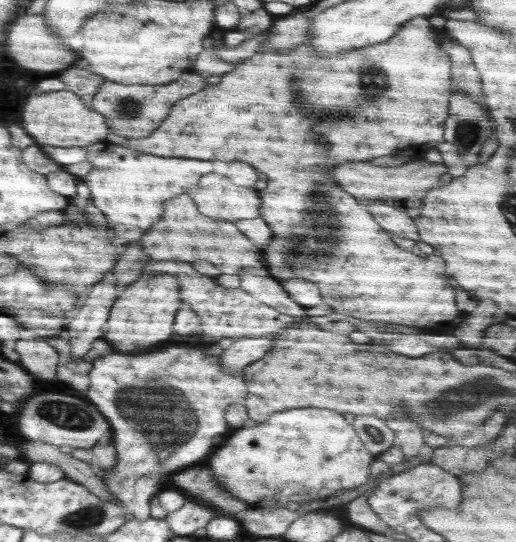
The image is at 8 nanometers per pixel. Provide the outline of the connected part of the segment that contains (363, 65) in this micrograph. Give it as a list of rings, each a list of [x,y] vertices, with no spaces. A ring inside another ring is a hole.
[[[418,16],[405,22],[396,35],[384,43],[327,58],[316,57],[312,46],[304,43],[288,53],[260,53],[244,63],[236,63],[230,73],[222,74],[220,83],[208,83],[198,93],[174,103],[166,119],[150,137],[126,139],[109,133],[108,141],[150,155],[227,163],[241,161],[264,173],[268,185],[260,193],[260,217],[276,237],[300,243],[300,247],[292,247],[292,243],[288,243],[288,247],[276,247],[276,239],[272,239],[272,243],[262,249],[270,277],[282,281],[294,275],[306,277],[318,286],[322,301],[334,311],[348,311],[352,317],[402,323],[408,327],[432,327],[452,321],[462,323],[466,313],[460,313],[456,307],[456,289],[448,283],[444,261],[434,255],[418,257],[394,245],[391,235],[376,225],[370,212],[362,209],[352,195],[334,185],[328,175],[328,171],[342,161],[368,161],[390,153],[407,155],[406,150],[400,149],[420,145],[424,156],[430,147],[436,148],[444,142],[442,135],[450,99],[450,57],[438,47],[434,35],[427,17]],[[442,291],[452,293],[450,299],[440,299]]]

